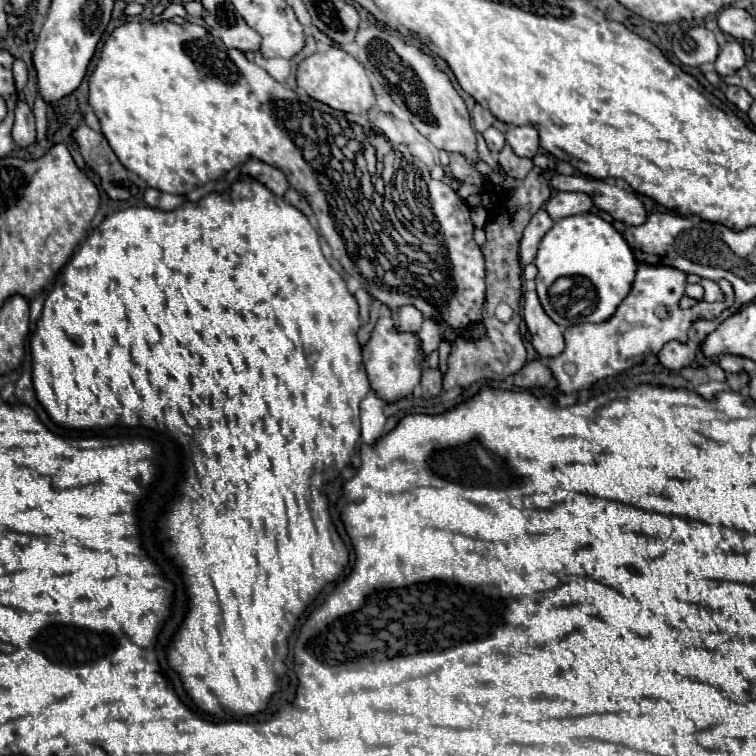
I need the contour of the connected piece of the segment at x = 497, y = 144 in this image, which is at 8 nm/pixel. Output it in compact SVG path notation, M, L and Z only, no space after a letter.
M489 127L487 131L483 131L483 137L485 137L485 143L487 143L487 147L491 149L493 155L497 155L501 151L501 147L505 145L503 133L499 133L495 127Z

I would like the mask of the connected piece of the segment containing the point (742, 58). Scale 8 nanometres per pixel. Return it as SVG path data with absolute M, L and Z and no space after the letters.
M729 41L719 51L719 57L715 61L715 71L719 75L735 75L735 71L739 71L743 63L747 63L747 55L743 47L737 41Z

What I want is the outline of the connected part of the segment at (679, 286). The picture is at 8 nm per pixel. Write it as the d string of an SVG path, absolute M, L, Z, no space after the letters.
M639 265L631 293L621 301L611 319L603 323L583 323L565 329L565 351L555 359L547 359L547 367L557 379L557 387L565 395L579 393L583 389L589 389L595 381L627 371L637 363L637 359L659 353L659 349L671 339L687 343L689 325L697 317L715 319L735 301L731 283L721 279L719 287L727 295L727 301L699 303L691 309L679 309L677 303L685 293L685 273L675 267Z

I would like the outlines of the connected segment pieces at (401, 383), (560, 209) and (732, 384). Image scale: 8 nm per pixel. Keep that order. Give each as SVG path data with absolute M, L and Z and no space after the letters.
M383 307L381 319L375 325L375 331L373 331L369 343L363 345L363 363L365 363L367 377L369 377L369 383L375 389L375 393L383 401L393 403L401 397L407 397L419 385L425 357L419 347L419 337L413 333L397 333L393 319L391 319L391 311L387 307Z
M555 193L545 205L553 221L591 211L591 207L593 207L593 201L587 193Z
M745 373L727 375L727 385L729 385L729 389L733 389L733 391L741 391L741 389L747 385L747 381L749 381L749 377L747 377Z

